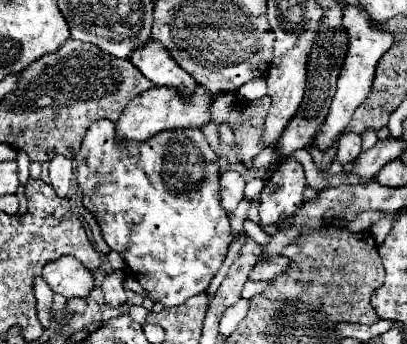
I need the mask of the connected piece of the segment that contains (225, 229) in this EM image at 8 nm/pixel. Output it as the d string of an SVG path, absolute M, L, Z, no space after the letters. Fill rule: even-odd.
M96 120L88 132L86 138L82 142L80 152L76 154L76 178L82 190L82 204L88 212L92 212L92 216L96 218L100 230L102 230L102 238L104 242L120 252L120 256L124 258L124 262L128 264L132 276L142 284L142 288L148 292L148 296L154 302L162 302L164 306L176 306L176 304L184 304L188 298L202 294L210 280L216 276L216 272L220 270L222 262L226 260L228 254L228 246L232 242L230 236L230 218L224 214L222 206L220 206L220 188L218 188L218 178L220 178L220 168L218 168L218 156L214 154L214 150L208 146L208 140L204 138L200 128L182 128L182 130L162 130L160 134L154 134L152 138L148 138L146 142L134 142L134 140L116 140L116 122L110 120Z

